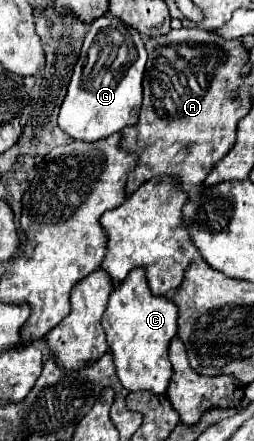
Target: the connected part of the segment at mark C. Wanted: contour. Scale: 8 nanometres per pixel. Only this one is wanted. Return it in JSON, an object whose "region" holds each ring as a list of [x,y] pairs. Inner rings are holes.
{"region":[[[134,267],[128,277],[110,293],[102,327],[106,331],[108,347],[114,355],[114,365],[120,383],[128,391],[164,393],[174,375],[168,345],[178,333],[178,307],[164,295],[152,295],[144,267]]]}

